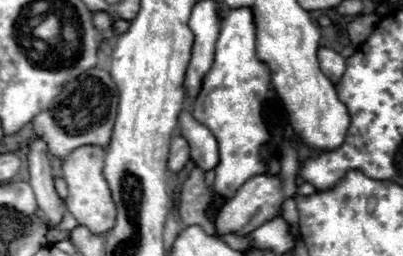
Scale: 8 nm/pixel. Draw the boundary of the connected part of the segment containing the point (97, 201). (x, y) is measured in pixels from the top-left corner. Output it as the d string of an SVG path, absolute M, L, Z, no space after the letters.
M81 146L73 150L63 162L63 178L69 186L69 196L65 198L67 210L81 226L87 226L93 234L105 234L111 230L111 226L115 226L115 202L111 198L107 180L103 178L103 162L105 150L99 146Z

